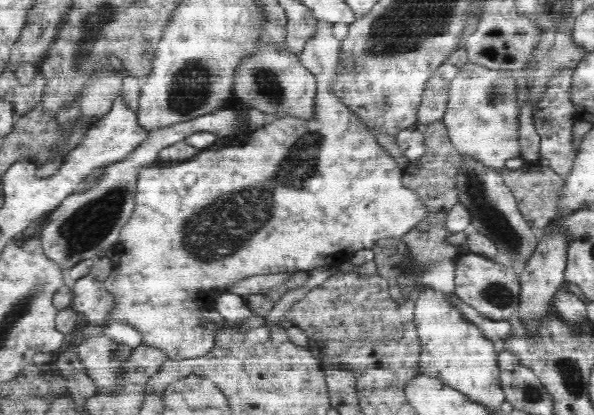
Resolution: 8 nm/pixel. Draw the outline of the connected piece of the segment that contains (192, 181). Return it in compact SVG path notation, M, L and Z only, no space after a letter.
M334 23L314 28L314 34L304 42L304 48L300 50L298 60L310 73L316 74L318 80L317 117L314 120L302 120L297 118L275 119L255 129L254 136L246 144L222 144L222 148L206 148L196 154L190 160L174 162L155 162L136 166L136 180L134 180L136 196L134 196L134 212L130 220L122 226L118 236L118 242L112 250L120 257L119 267L113 275L104 280L105 287L115 294L115 309L107 320L119 318L125 320L142 331L144 342L148 346L163 348L171 360L185 360L206 356L212 351L216 342L216 331L209 331L200 325L203 320L196 309L210 303L213 293L224 291L227 285L239 279L255 274L278 274L284 270L310 270L326 266L332 258L338 254L357 251L373 247L379 240L405 236L418 223L426 220L430 209L424 205L421 196L413 189L408 188L403 182L402 168L398 167L396 160L384 150L360 119L356 119L338 98L331 94L331 79L335 76L338 65L338 54L341 41L334 36L332 28Z

